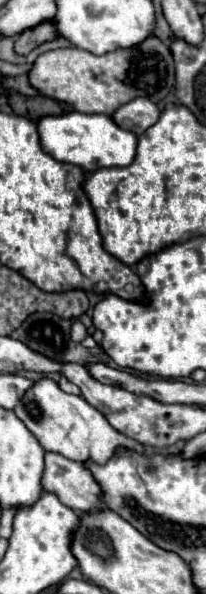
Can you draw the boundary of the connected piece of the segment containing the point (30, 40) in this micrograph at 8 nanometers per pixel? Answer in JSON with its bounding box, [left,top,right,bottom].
[16,21,56,55]

